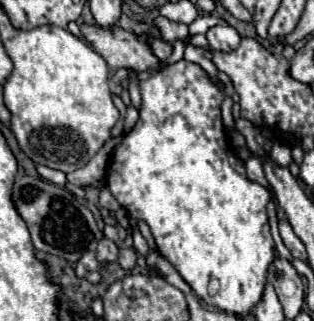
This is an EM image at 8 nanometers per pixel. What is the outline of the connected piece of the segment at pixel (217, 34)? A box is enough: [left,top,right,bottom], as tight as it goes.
[205,25,241,53]

